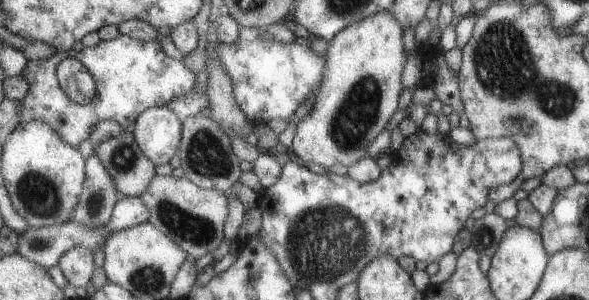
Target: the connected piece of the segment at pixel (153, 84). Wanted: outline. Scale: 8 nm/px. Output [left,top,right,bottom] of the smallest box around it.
[18,34,198,147]

